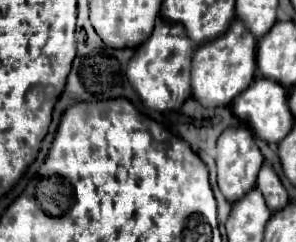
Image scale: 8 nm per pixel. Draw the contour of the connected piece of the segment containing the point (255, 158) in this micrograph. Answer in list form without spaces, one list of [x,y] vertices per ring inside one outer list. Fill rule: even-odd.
[[[231,126],[227,128],[219,140],[217,140],[217,182],[219,190],[229,202],[239,200],[243,194],[247,194],[257,180],[257,172],[263,164],[263,154],[255,144],[255,136],[247,126]]]

